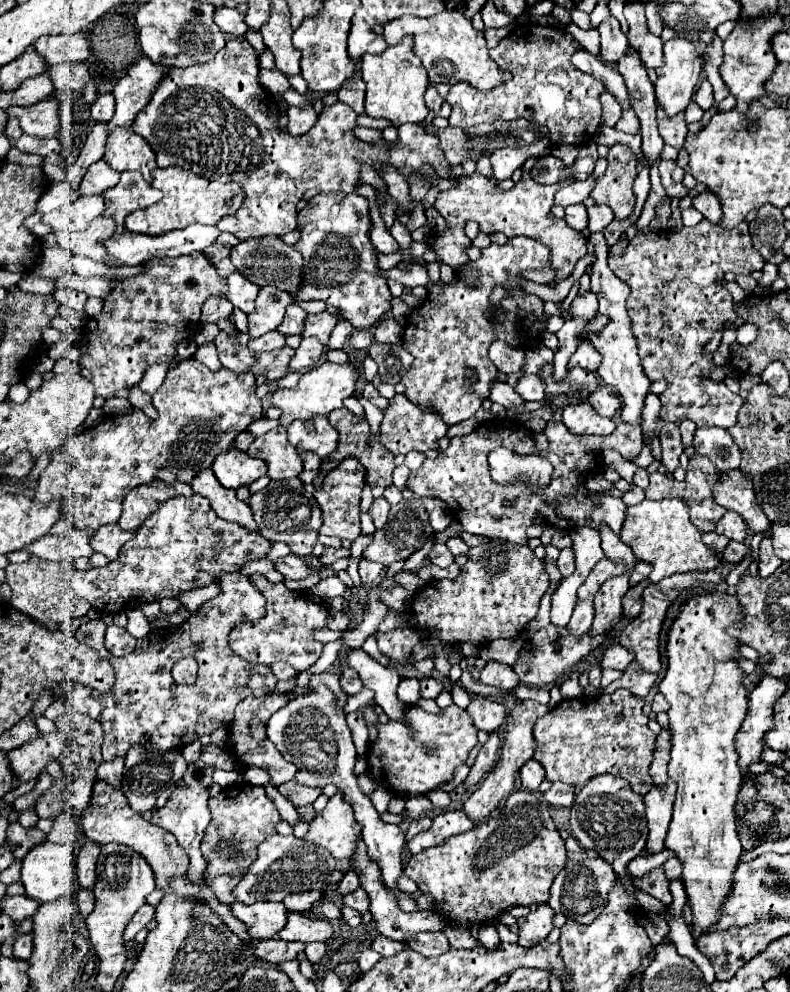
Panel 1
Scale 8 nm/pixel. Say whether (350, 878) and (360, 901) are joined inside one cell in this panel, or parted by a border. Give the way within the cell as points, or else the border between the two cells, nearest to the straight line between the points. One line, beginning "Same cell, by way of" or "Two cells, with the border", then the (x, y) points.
Two cells, with the border (344, 897), (346, 894), (350, 894), (350, 892), (354, 892), (354, 890), (357, 890), (359, 887), (361, 887)

